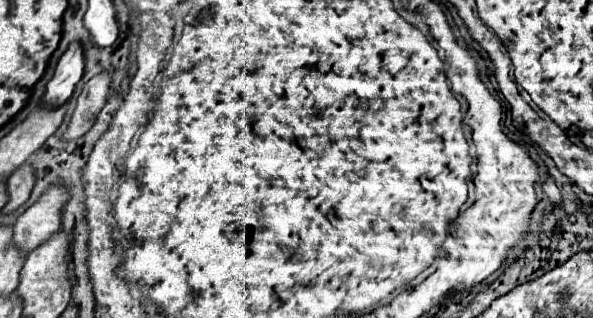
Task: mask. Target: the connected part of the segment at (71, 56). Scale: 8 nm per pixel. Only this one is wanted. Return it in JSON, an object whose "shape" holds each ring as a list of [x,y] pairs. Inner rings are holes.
{"shape":[[[72,42],[58,62],[56,74],[50,80],[42,102],[48,106],[64,104],[72,96],[82,74],[84,74],[84,50],[80,42]]]}

